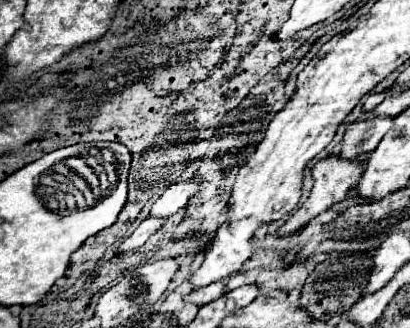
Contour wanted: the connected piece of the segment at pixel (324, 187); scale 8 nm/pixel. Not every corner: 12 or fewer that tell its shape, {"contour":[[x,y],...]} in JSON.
{"contour":[[368,154],[322,158],[308,200],[278,228],[298,232],[342,202],[362,178]]}

